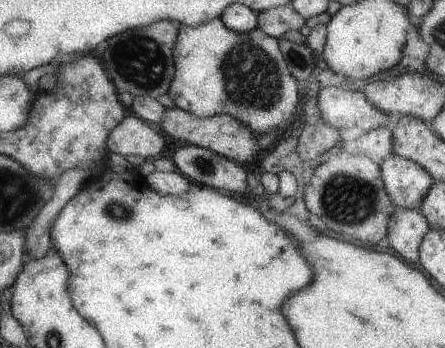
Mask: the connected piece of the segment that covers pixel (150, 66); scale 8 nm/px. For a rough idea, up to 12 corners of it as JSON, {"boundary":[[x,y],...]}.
{"boundary":[[177,22],[107,40],[101,62],[118,94],[154,99],[175,73]]}

